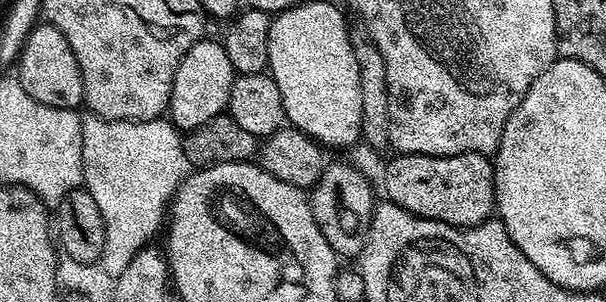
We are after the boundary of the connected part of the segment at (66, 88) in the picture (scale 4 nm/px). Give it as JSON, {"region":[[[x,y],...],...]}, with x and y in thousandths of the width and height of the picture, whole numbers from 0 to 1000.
{"region":[[[76,70],[66,73],[66,79],[66,89],[54,93],[46,116],[43,106],[41,139],[36,146],[28,199],[31,268],[41,295],[41,308],[48,308],[48,318],[64,334],[68,348],[129,358],[137,341],[137,258],[134,228],[127,215],[127,189],[120,189],[120,162],[114,162],[114,136],[107,136],[107,123],[92,89],[86,89]]]}

